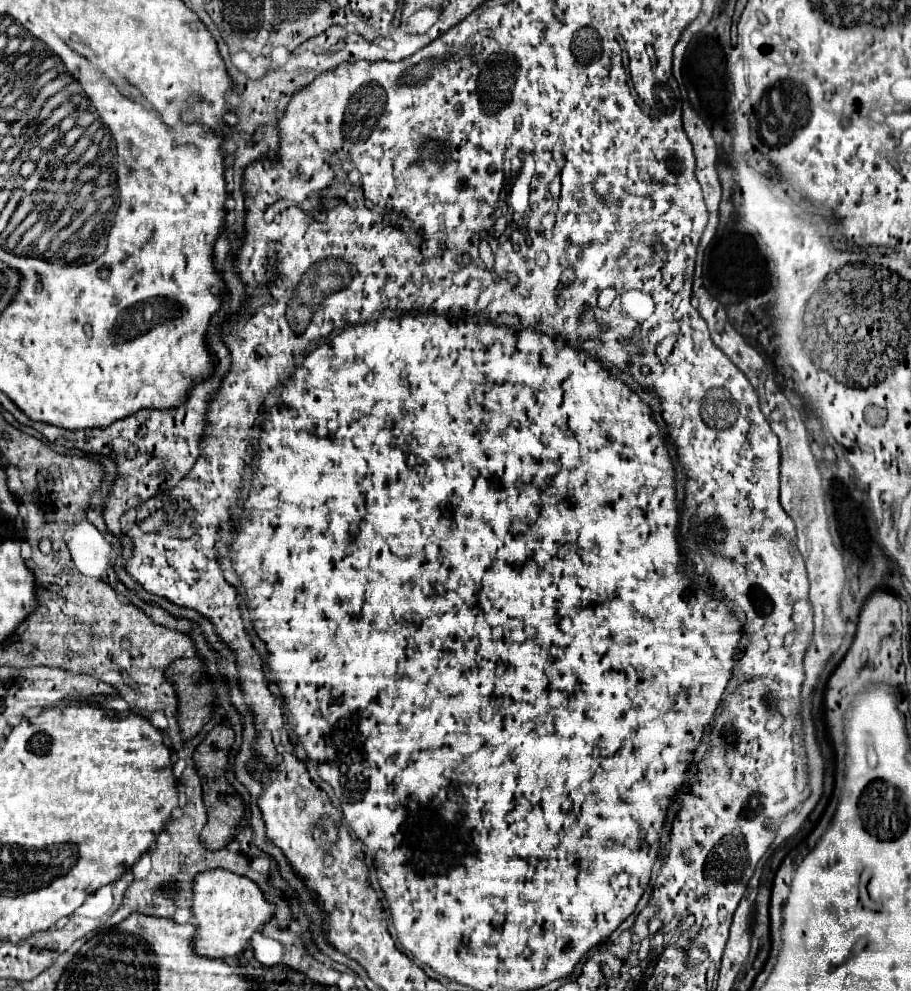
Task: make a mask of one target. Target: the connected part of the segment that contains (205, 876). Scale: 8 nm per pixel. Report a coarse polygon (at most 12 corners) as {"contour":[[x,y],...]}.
{"contour":[[226,869],[194,877],[196,953],[236,957],[274,917]]}

